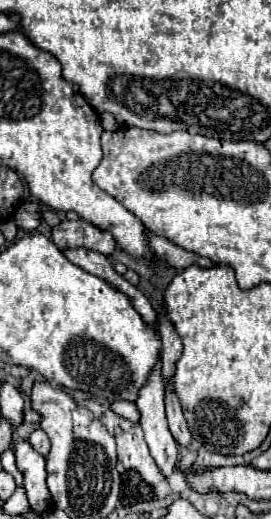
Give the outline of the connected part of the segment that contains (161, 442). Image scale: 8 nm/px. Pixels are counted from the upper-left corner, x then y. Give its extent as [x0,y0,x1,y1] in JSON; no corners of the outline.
[136,361,178,479]

